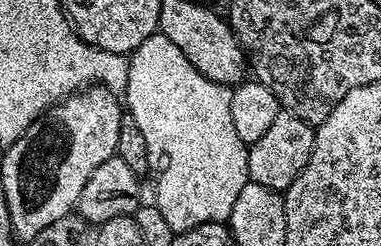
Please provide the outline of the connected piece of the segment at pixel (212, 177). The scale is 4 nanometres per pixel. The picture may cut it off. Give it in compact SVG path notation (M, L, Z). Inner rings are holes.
M156 31L140 47L129 54L124 86L124 105L128 116L140 127L144 143L148 143L148 159L158 173L158 198L156 204L160 215L168 219L168 227L176 228L176 221L192 219L198 224L204 207L202 203L218 203L218 195L236 195L236 189L244 191L250 181L250 158L248 146L236 135L232 124L231 90L224 85L210 81L190 62L161 31Z

